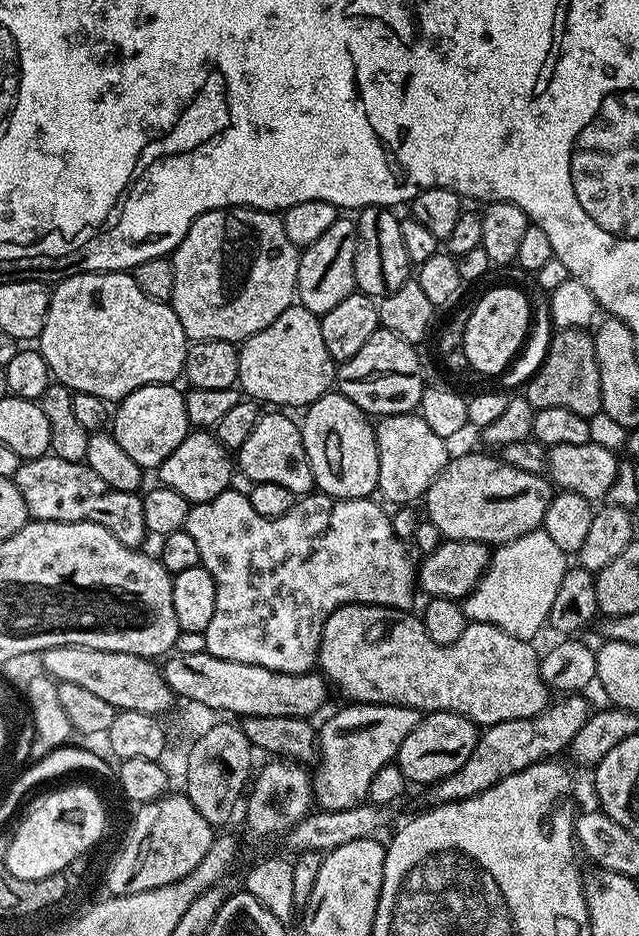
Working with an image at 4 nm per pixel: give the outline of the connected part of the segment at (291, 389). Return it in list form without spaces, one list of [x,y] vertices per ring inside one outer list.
[[[293,303],[266,330],[258,330],[238,348],[238,381],[245,397],[268,406],[279,406],[284,410],[303,409],[333,387],[338,371],[326,342],[322,338],[320,317],[299,304]]]

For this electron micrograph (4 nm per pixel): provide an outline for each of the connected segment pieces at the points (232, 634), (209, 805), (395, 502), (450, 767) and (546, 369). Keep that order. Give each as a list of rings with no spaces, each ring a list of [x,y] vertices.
[[[231,490],[218,494],[213,500],[191,505],[183,531],[188,532],[190,538],[194,538],[194,543],[198,545],[200,567],[208,571],[210,578],[214,578],[216,587],[214,618],[210,618],[210,626],[206,626],[204,631],[205,652],[226,662],[246,662],[250,666],[262,666],[266,670],[275,672],[286,674],[310,672],[317,667],[322,630],[326,626],[326,618],[330,618],[334,610],[347,604],[377,604],[385,608],[411,609],[413,607],[411,604],[415,602],[416,596],[418,597],[418,555],[416,556],[415,550],[411,548],[413,545],[409,541],[398,538],[398,534],[394,534],[391,515],[387,511],[384,513],[374,501],[375,499],[372,498],[340,500],[334,496],[309,494],[299,497],[296,505],[278,518],[266,518],[258,514],[258,510],[254,510],[245,493]]]
[[[223,722],[193,739],[188,748],[189,776],[186,787],[188,801],[214,826],[224,824],[236,812],[236,803],[241,803],[253,775],[252,755],[254,749],[239,723]]]
[[[403,412],[382,416],[375,421],[376,445],[378,446],[379,495],[384,495],[392,506],[412,506],[427,497],[434,478],[445,468],[450,459],[449,445],[416,412]]]
[[[429,712],[406,734],[402,746],[396,751],[394,763],[400,767],[409,785],[431,786],[436,781],[454,774],[466,763],[466,758],[480,741],[481,729],[472,720],[457,712]]]
[[[562,328],[553,333],[540,369],[533,374],[528,389],[523,389],[522,394],[535,409],[562,406],[562,410],[571,410],[579,416],[592,417],[598,414],[604,403],[593,337],[583,328]]]

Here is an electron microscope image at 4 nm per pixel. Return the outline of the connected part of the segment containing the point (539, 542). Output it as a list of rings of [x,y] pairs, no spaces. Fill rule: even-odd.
[[[542,530],[531,532],[517,540],[511,540],[509,544],[499,545],[491,553],[488,568],[484,571],[480,583],[472,593],[464,597],[462,601],[464,613],[467,614],[469,621],[478,624],[493,624],[506,634],[516,636],[519,640],[531,641],[532,636],[539,634],[540,627],[548,624],[550,606],[554,606],[554,597],[558,595],[558,585],[570,567],[568,560],[569,557],[565,552],[558,550],[558,545],[550,539],[550,534]]]

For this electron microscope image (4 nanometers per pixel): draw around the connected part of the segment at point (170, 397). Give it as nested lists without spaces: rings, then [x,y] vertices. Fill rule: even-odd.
[[[151,384],[131,392],[115,405],[110,416],[112,437],[145,470],[159,469],[160,464],[188,437],[190,425],[186,418],[184,392],[176,384]]]

